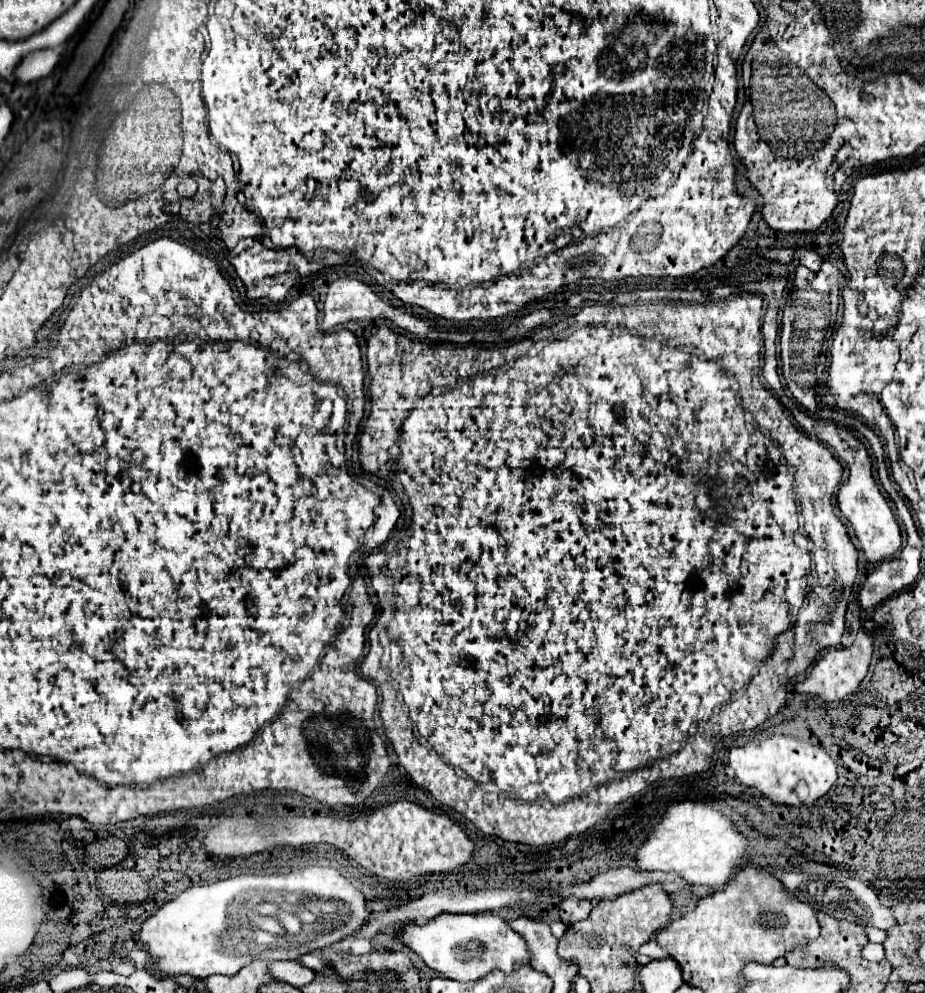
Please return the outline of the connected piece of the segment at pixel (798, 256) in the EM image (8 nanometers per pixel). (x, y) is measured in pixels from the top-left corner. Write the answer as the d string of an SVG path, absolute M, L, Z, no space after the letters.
M799 247L799 249L795 249L793 263L795 263L795 265L805 265L805 267L809 267L811 271L817 271L823 261L821 261L821 255L819 255L819 253L815 253L815 251L811 251L811 249L805 249L805 247Z

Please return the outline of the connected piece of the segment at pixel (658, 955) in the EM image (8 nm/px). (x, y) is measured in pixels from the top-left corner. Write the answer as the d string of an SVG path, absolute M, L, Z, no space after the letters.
M647 941L639 947L639 953L641 955L649 955L651 959L663 959L663 957L669 957L669 953L657 943L657 941Z

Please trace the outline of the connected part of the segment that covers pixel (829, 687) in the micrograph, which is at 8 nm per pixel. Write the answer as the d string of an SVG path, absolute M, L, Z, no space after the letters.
M841 647L831 649L817 661L809 677L795 685L797 693L819 695L825 701L837 701L853 693L869 669L869 649L865 647Z

